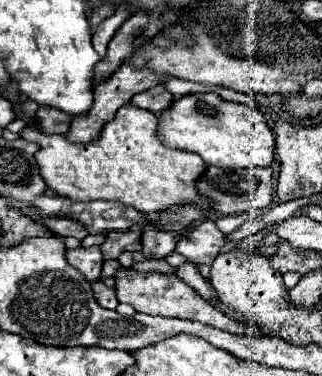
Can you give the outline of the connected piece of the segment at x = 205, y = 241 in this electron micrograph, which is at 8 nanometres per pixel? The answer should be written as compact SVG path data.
M206 220L180 236L176 252L194 264L210 266L226 242L228 236L222 234L212 220Z

